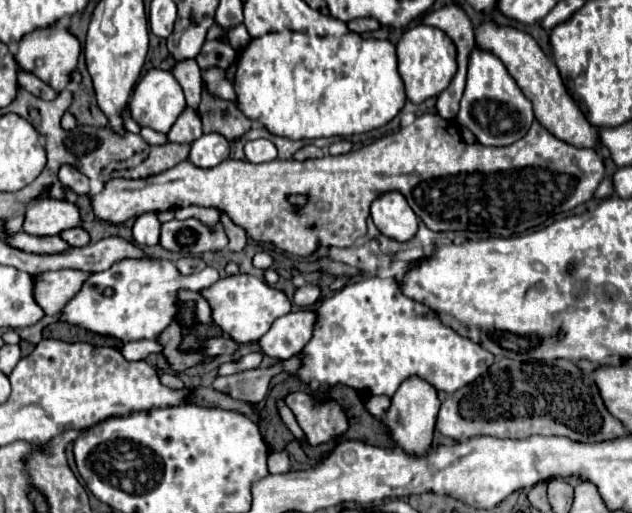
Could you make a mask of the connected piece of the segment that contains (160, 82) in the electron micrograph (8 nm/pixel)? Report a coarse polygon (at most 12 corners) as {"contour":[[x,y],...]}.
{"contour":[[149,69],[129,109],[139,125],[167,133],[185,109],[171,71]]}

